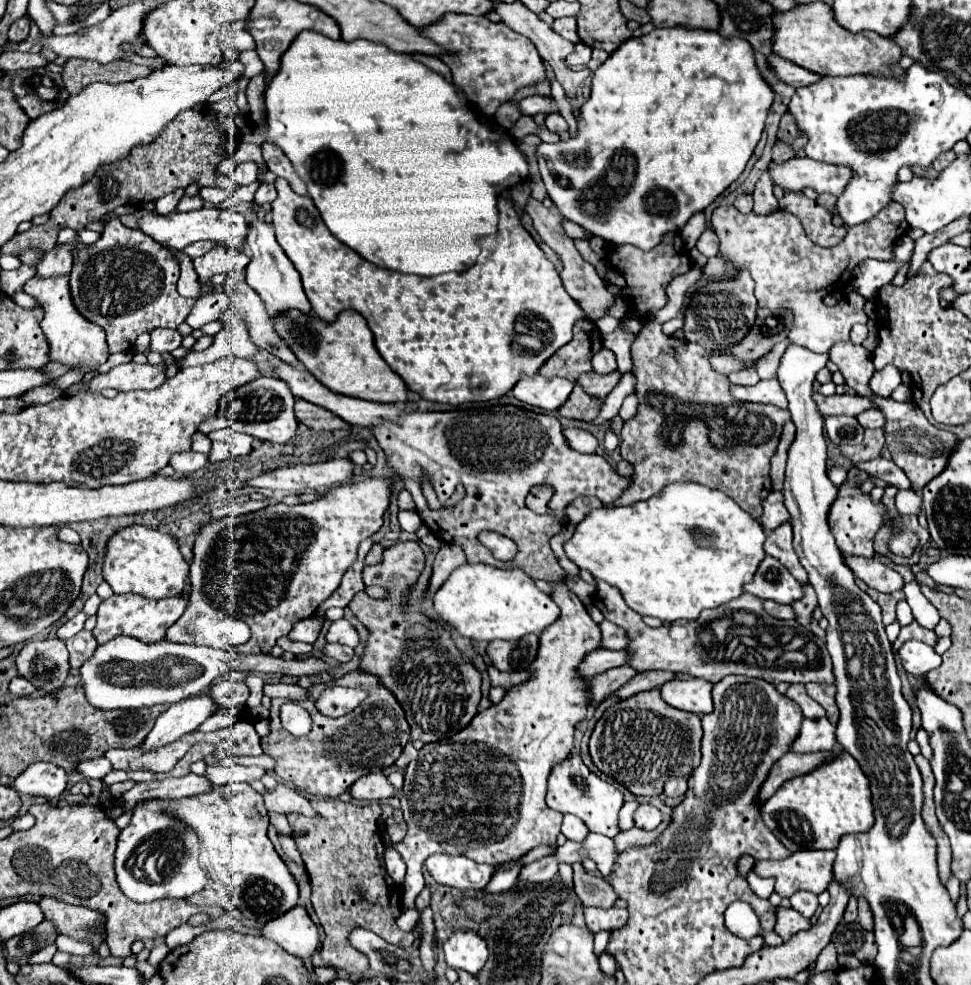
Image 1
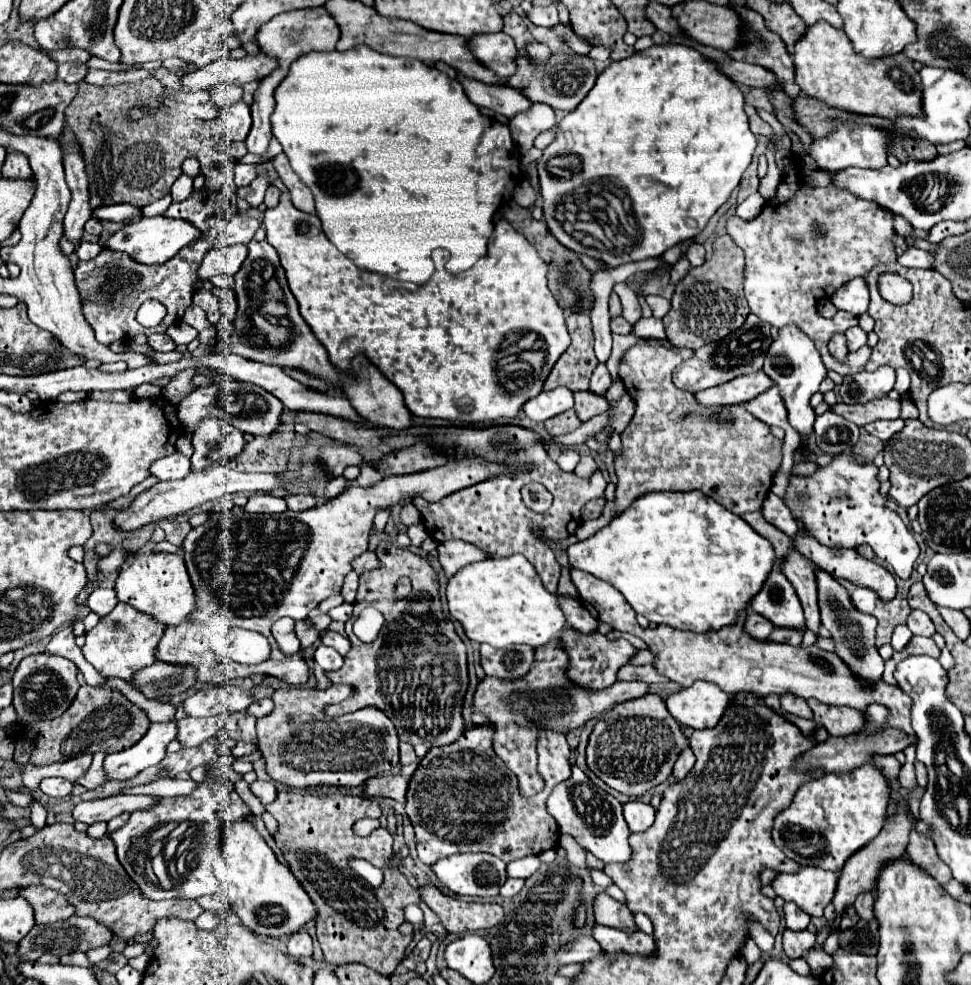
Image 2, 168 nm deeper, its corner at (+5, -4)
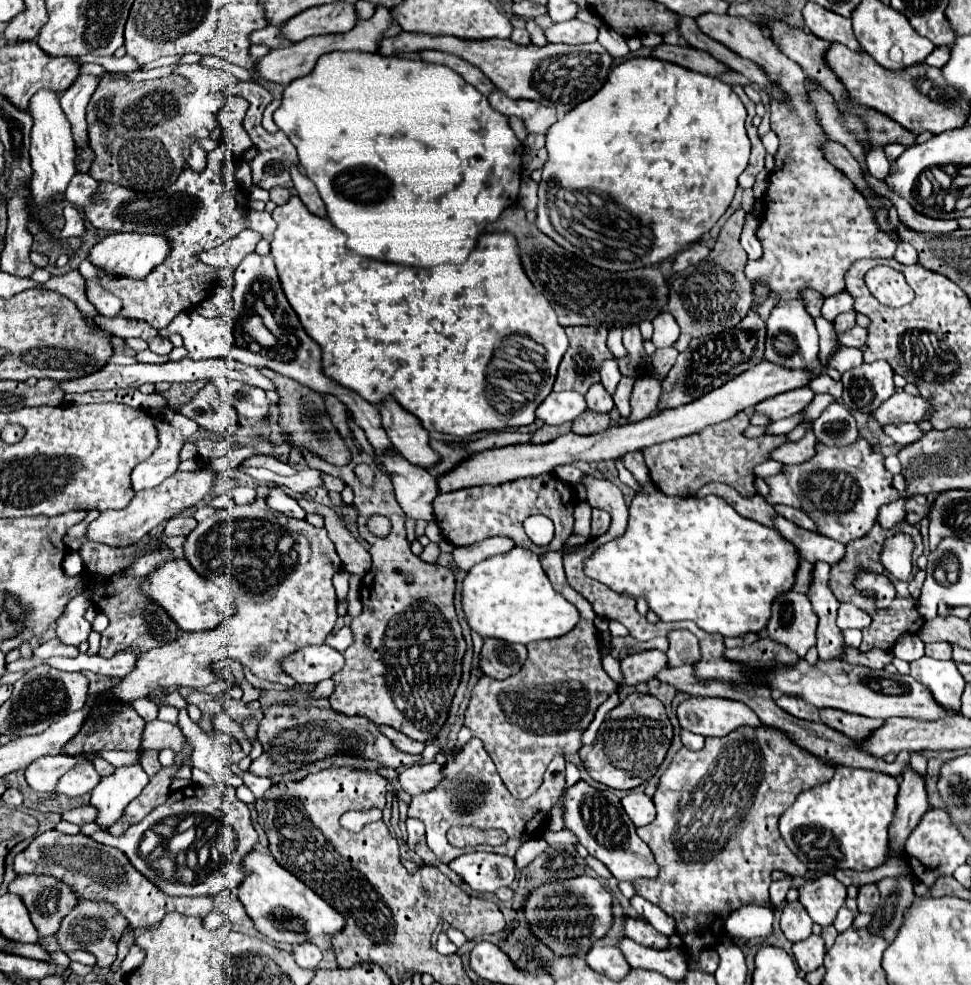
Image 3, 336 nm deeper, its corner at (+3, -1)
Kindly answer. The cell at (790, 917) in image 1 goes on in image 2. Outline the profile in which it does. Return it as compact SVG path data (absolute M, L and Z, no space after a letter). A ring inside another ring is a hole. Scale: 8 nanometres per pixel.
M785 930L783 932L783 948L789 958L803 958L813 946L815 946L815 934L811 934L809 930L803 930L803 932Z

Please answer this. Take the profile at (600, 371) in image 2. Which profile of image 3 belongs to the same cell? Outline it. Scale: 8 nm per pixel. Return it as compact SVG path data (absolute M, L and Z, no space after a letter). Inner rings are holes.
M595 383L595 385L587 391L585 401L587 401L587 407L589 407L591 411L603 413L603 411L611 411L611 409L613 409L613 399L611 399L611 395L609 395L609 393L605 391L605 387L601 387L599 383Z

